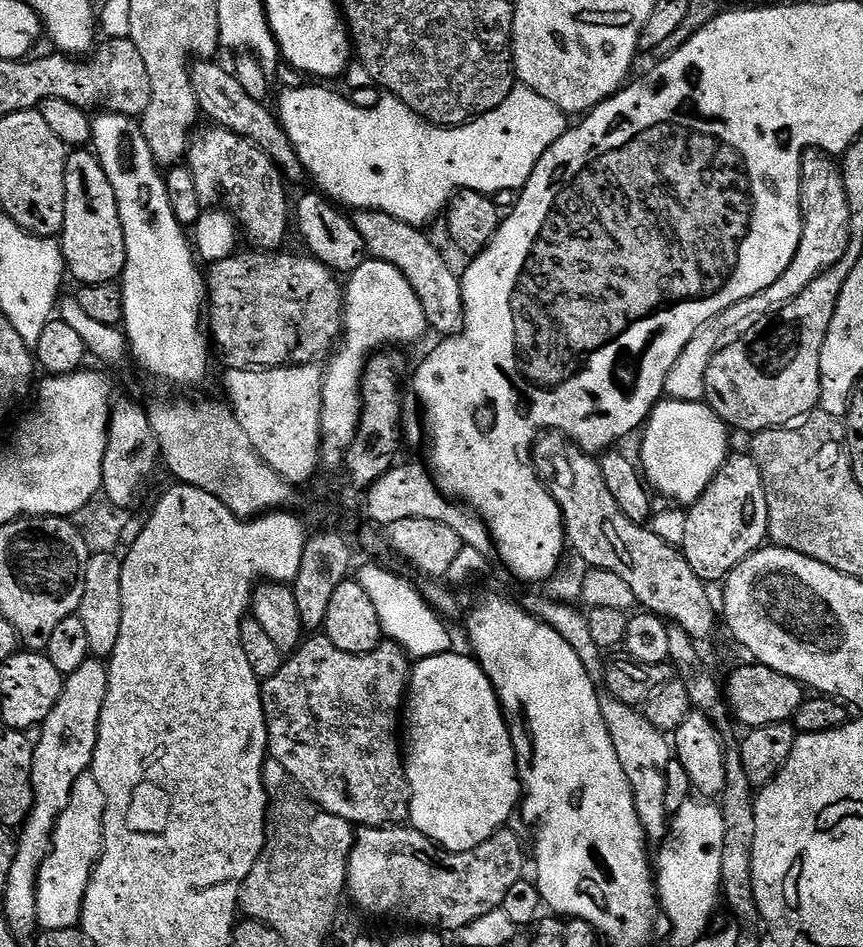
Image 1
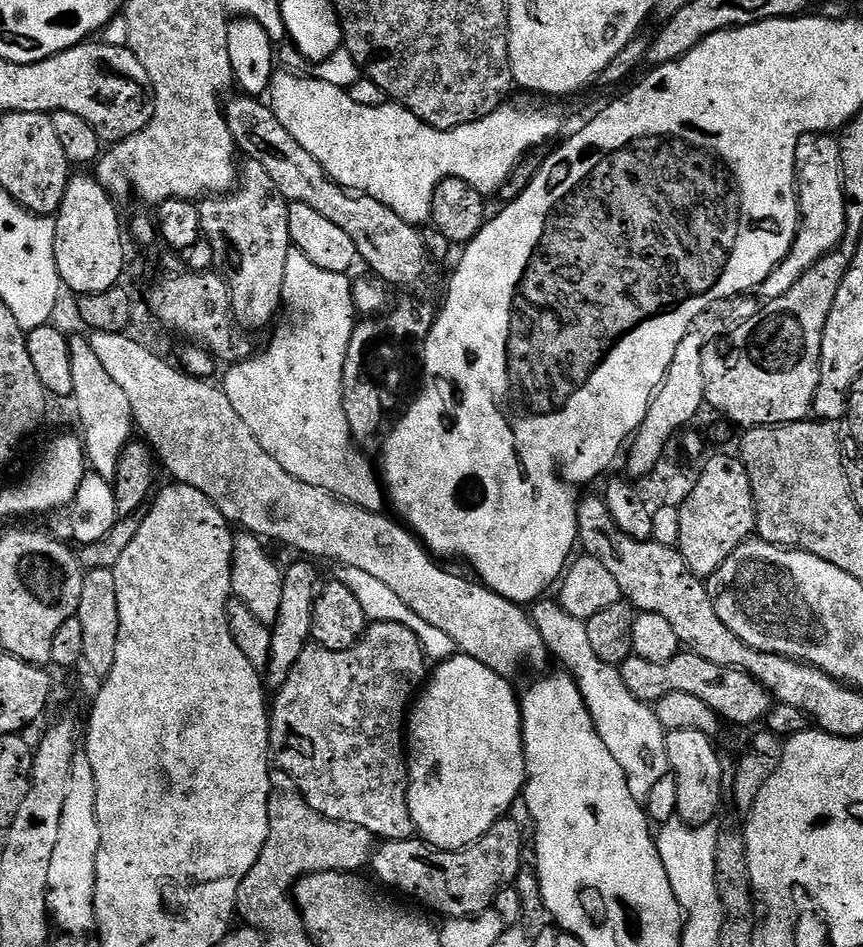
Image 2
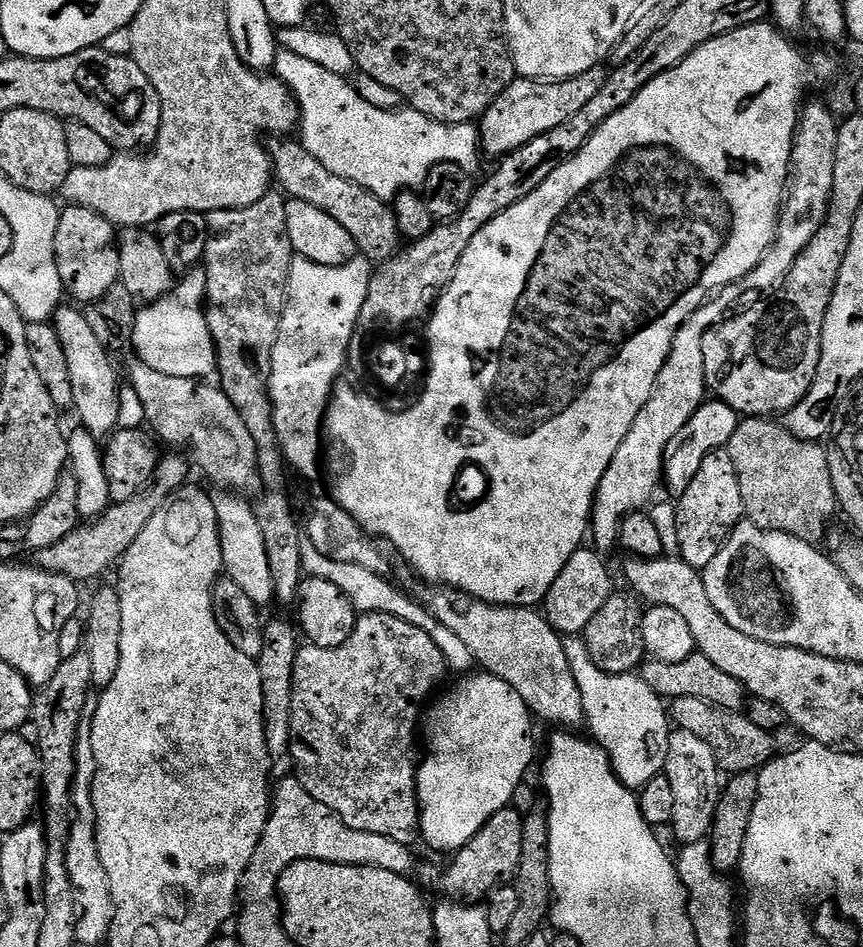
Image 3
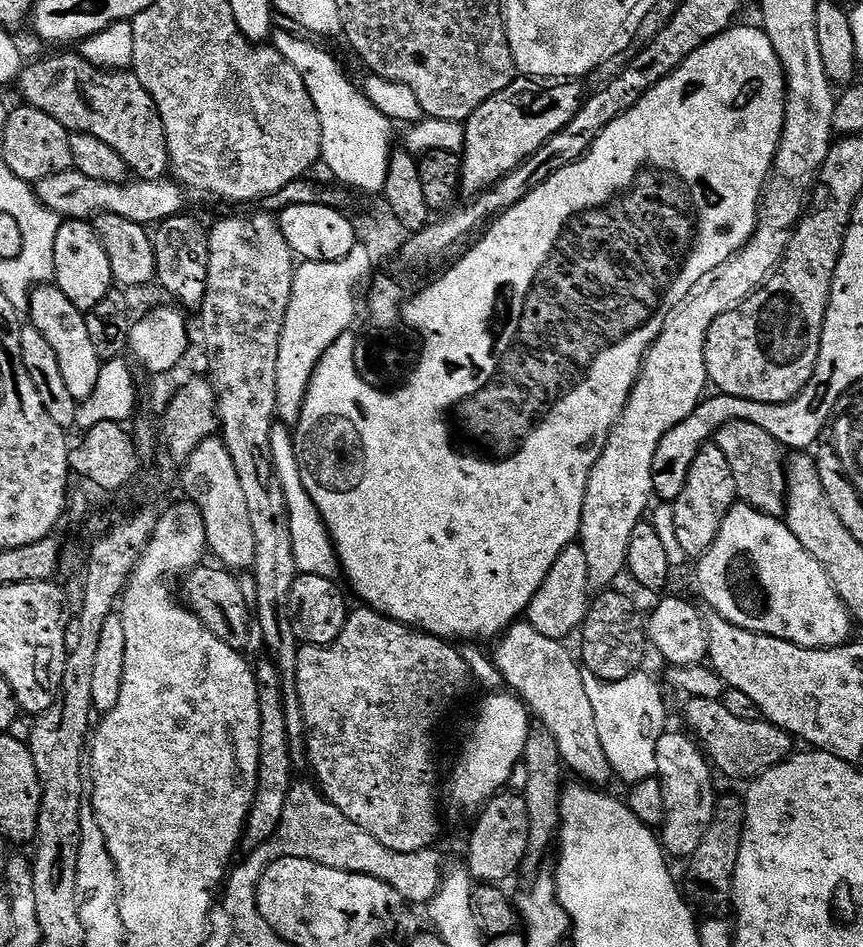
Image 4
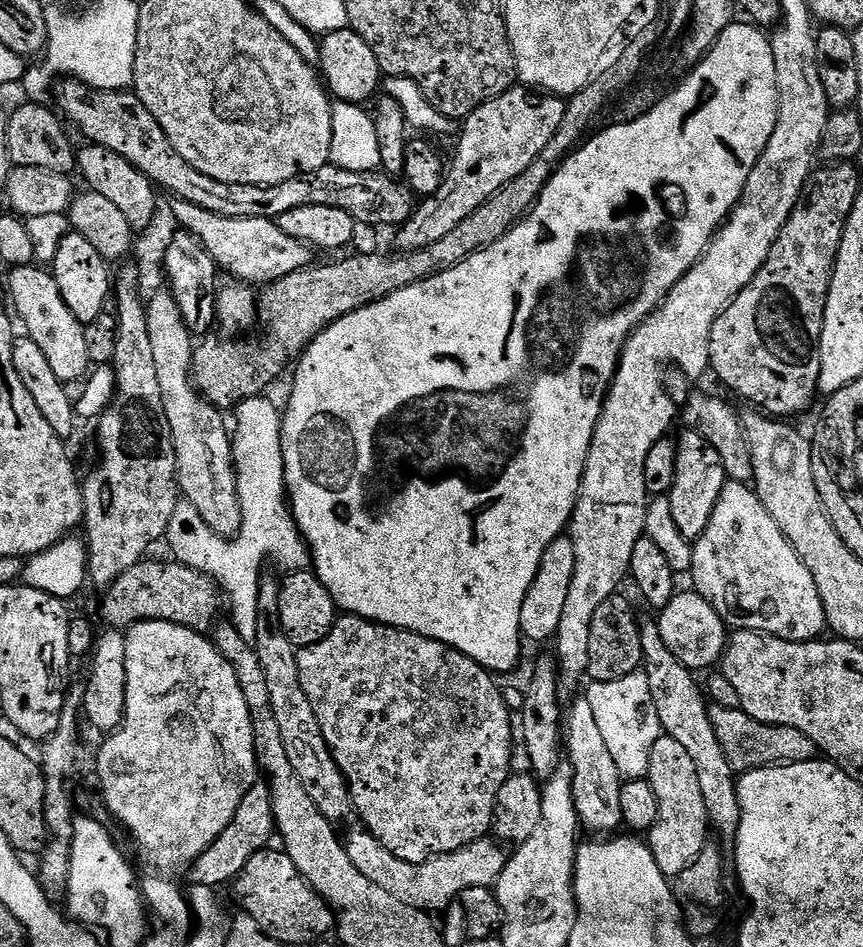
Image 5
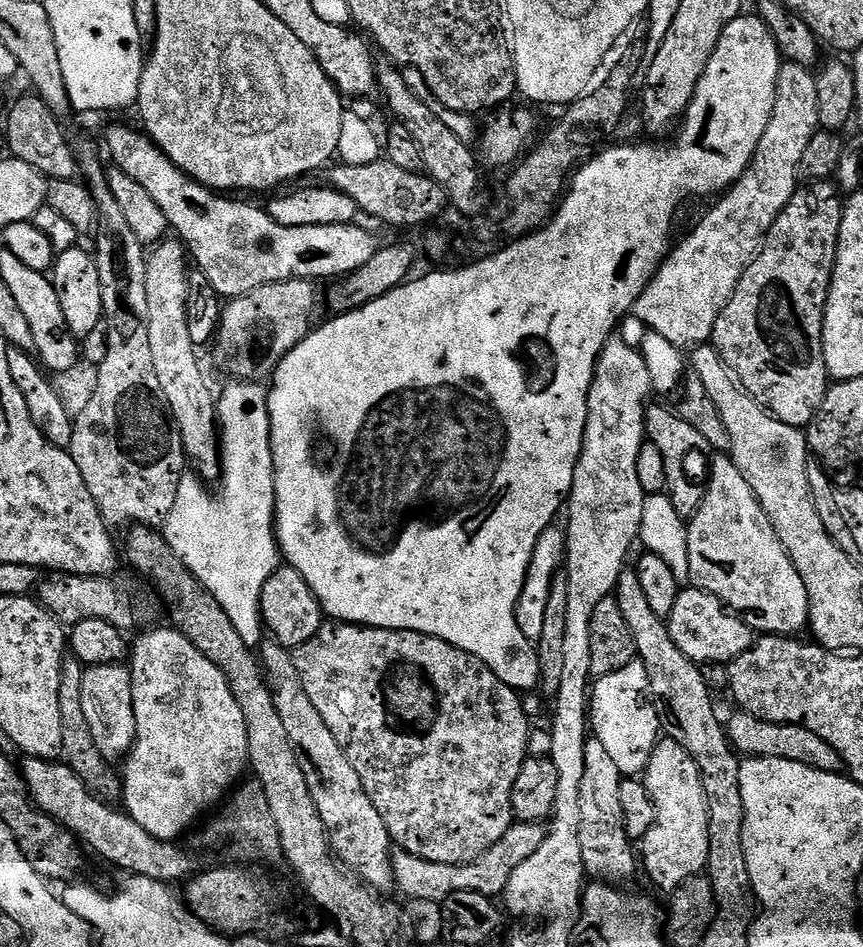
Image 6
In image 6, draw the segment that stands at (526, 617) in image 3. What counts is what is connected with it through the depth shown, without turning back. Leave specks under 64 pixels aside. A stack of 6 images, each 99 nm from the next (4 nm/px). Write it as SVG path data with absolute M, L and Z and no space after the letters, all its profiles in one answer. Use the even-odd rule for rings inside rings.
M589 739L586 746L586 770L582 774L582 826L578 826L578 839L582 842L582 862L584 871L593 881L607 882L613 886L619 885L619 880L628 880L638 872L638 856L632 853L633 841L626 834L626 826L622 822L622 805L620 785L622 775L609 751L598 739Z

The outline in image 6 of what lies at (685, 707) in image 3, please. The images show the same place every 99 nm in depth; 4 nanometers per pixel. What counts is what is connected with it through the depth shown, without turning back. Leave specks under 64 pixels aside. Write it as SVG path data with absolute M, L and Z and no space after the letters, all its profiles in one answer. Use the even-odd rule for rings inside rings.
M733 711L733 716L726 720L728 741L741 757L751 758L786 758L790 762L802 762L802 766L810 766L823 772L840 772L844 768L844 759L830 746L830 742L818 738L814 730L806 730L793 724L775 724L751 716L749 712Z

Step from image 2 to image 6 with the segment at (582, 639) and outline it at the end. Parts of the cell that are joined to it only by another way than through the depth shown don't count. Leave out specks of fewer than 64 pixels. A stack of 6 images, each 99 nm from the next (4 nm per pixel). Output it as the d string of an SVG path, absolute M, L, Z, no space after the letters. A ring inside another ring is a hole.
M639 658L622 666L622 670L614 670L614 674L599 677L590 688L590 726L602 746L609 751L610 758L617 765L621 775L635 777L641 775L649 764L649 758L660 740L662 732L656 706L648 691L648 675L646 666Z

